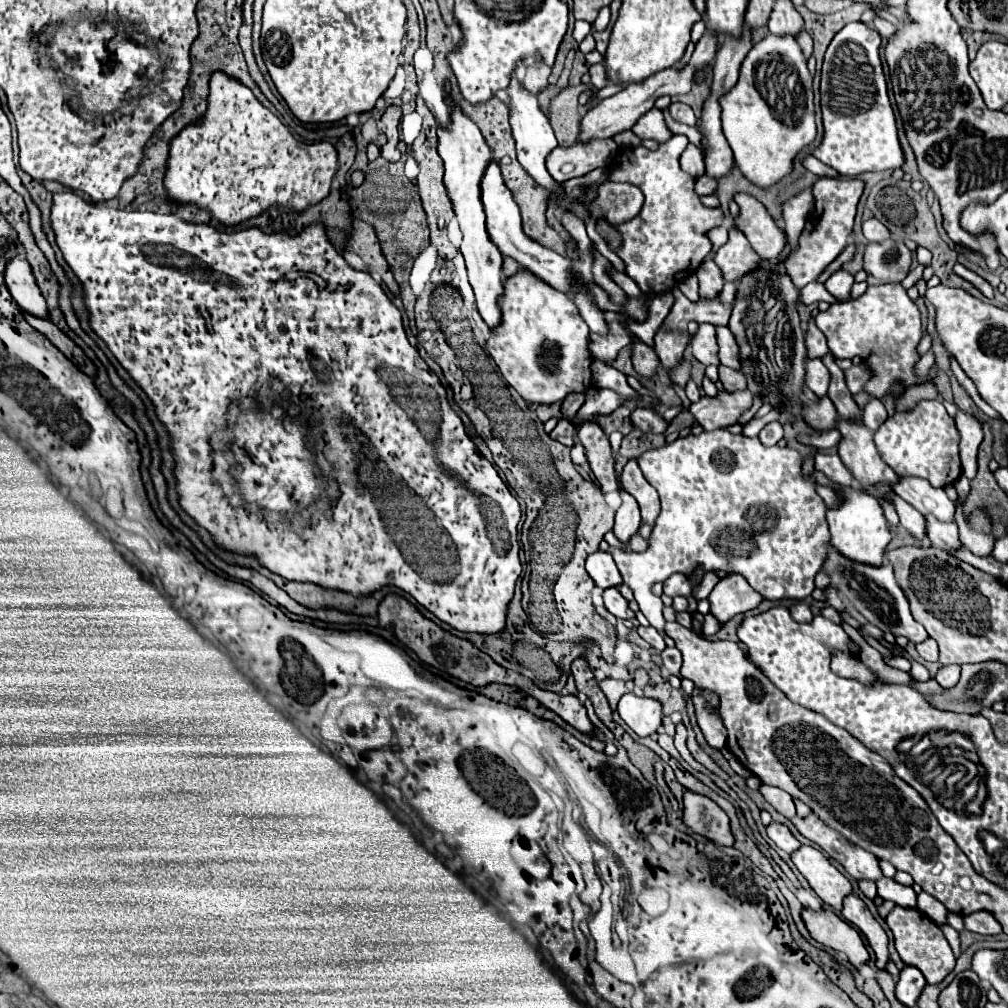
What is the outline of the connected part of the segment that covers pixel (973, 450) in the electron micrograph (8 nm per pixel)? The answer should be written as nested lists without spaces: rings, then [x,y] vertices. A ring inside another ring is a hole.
[[[957,411],[955,415],[955,425],[961,435],[961,445],[959,445],[959,455],[961,455],[961,469],[967,479],[973,479],[977,473],[977,449],[983,439],[981,423],[963,411]]]

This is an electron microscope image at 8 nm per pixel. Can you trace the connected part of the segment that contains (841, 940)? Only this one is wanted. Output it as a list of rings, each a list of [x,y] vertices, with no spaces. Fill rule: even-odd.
[[[803,909],[803,921],[817,943],[845,953],[853,967],[861,969],[867,963],[869,953],[859,933],[853,927],[849,927],[843,919],[839,919],[835,913],[831,911],[815,913]]]

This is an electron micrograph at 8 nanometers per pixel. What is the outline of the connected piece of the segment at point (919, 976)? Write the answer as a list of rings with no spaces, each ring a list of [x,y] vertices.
[[[905,965],[899,973],[899,981],[897,981],[897,999],[907,1005],[907,1007],[913,1007],[915,1001],[919,999],[923,987],[925,987],[925,977],[923,973],[917,969],[917,967],[911,967],[911,965]]]

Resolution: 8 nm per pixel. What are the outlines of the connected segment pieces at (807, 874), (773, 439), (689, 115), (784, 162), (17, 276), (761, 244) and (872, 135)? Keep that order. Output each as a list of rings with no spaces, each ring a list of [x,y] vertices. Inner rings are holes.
[[[801,845],[797,851],[791,853],[791,861],[799,869],[799,873],[807,879],[811,889],[833,909],[839,911],[843,897],[849,895],[851,883],[845,875],[841,875],[829,859],[811,845]]]
[[[773,421],[773,423],[767,423],[761,433],[759,433],[759,441],[763,445],[777,445],[777,441],[783,439],[783,427],[779,421]]]
[[[671,103],[669,105],[669,115],[679,121],[679,123],[685,123],[685,125],[695,125],[697,119],[695,119],[695,113],[689,105],[685,103]]]
[[[765,35],[759,43],[753,45],[745,57],[739,73],[739,81],[731,93],[721,99],[721,121],[727,143],[733,149],[733,157],[741,173],[757,187],[769,189],[787,175],[793,173],[793,163],[797,153],[811,145],[817,135],[815,127],[815,105],[813,105],[813,77],[807,69],[807,61],[801,55],[801,49],[791,37]]]
[[[13,259],[7,267],[5,279],[7,279],[7,287],[13,295],[13,299],[19,303],[19,307],[23,307],[27,313],[31,313],[35,317],[49,319],[47,301],[35,281],[33,269],[27,259]]]
[[[737,193],[735,201],[741,207],[741,213],[733,223],[747,235],[751,247],[759,253],[759,257],[777,259],[787,245],[785,231],[775,223],[765,205],[755,197]]]
[[[853,21],[845,25],[831,41],[821,73],[821,111],[823,111],[823,143],[813,151],[817,159],[837,169],[841,175],[855,177],[865,171],[885,171],[885,169],[901,169],[905,165],[905,155],[897,135],[897,121],[887,93],[887,81],[883,75],[883,65],[879,57],[881,35],[877,29],[867,27],[863,21]]]

